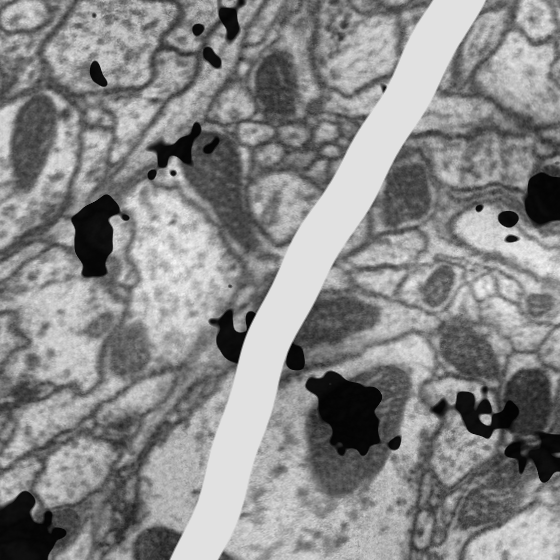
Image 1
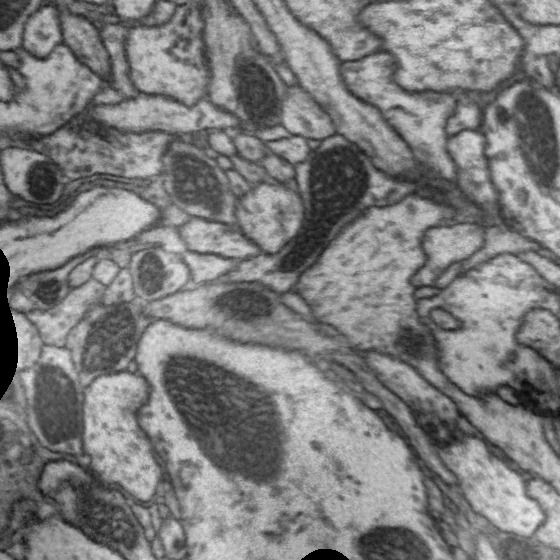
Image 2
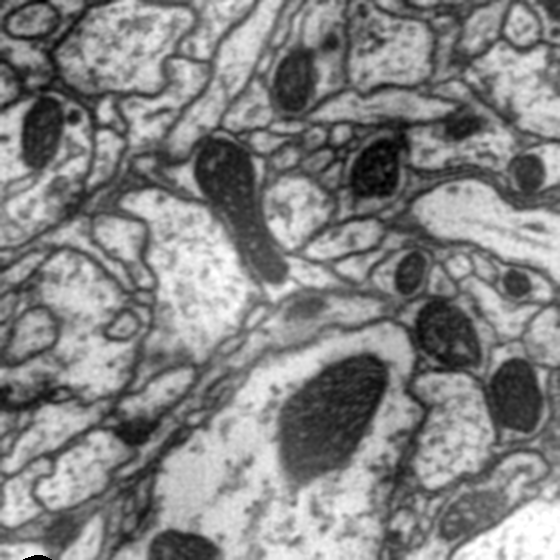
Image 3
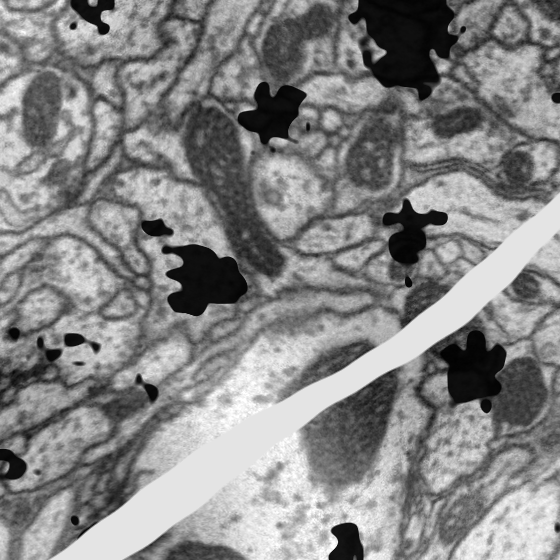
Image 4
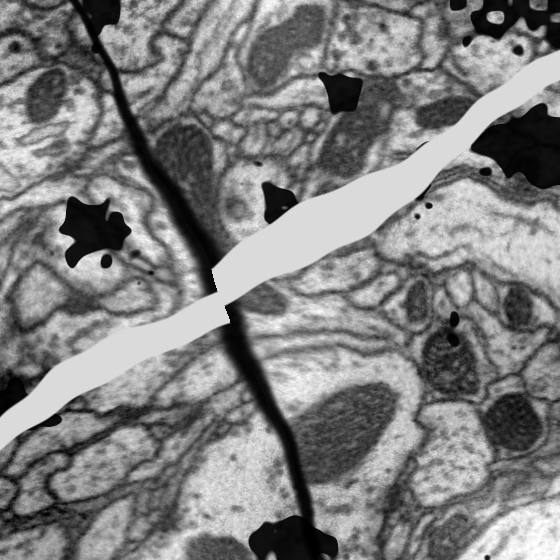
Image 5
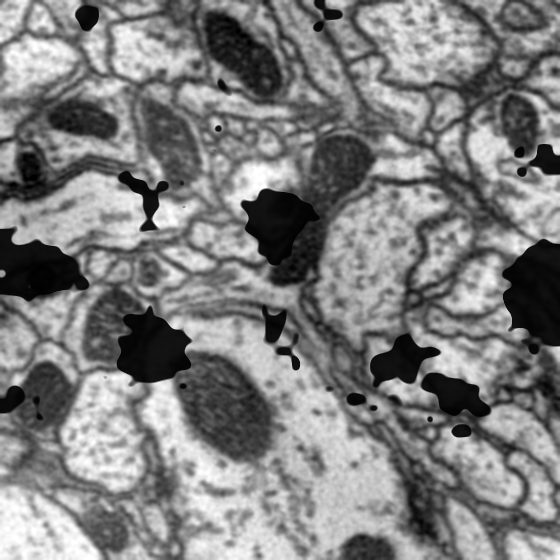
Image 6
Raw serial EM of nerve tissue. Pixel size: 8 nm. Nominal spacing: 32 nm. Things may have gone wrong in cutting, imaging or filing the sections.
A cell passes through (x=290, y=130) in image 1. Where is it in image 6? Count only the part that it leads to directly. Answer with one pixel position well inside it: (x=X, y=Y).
(x=237, y=128)

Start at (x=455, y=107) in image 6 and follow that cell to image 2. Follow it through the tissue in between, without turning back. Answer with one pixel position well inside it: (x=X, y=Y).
(x=468, y=117)

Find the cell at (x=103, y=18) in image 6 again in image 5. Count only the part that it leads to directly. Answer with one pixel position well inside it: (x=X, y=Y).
(x=435, y=46)

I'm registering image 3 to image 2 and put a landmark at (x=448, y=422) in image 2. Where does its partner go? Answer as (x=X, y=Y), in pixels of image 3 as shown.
(x=124, y=424)

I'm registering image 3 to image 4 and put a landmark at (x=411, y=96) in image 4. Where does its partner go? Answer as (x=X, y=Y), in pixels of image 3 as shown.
(x=423, y=100)

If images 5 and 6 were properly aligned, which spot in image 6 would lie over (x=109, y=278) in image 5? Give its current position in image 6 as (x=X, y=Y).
(x=453, y=308)

